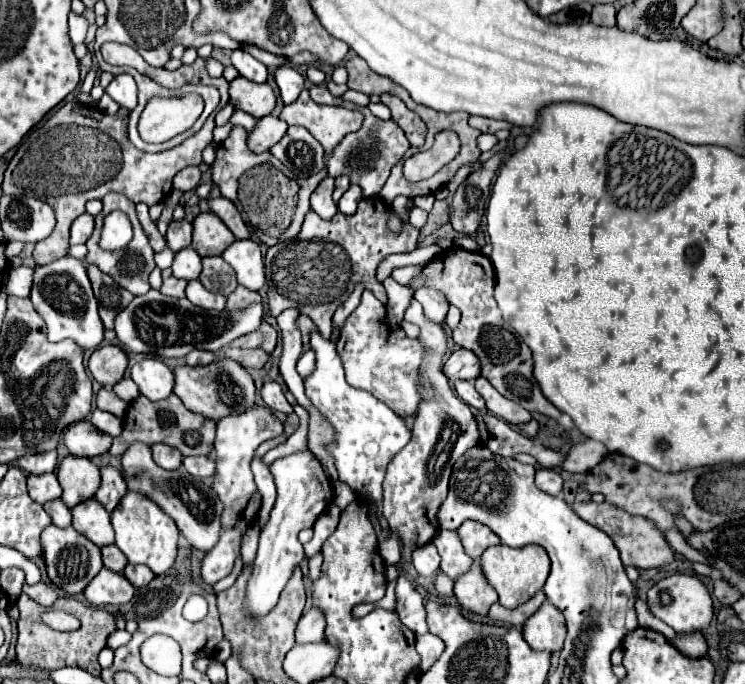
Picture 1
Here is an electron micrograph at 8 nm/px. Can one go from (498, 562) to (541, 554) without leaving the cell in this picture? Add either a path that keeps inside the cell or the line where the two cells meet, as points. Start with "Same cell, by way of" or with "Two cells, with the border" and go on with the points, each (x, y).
Same cell, by way of (519, 560)

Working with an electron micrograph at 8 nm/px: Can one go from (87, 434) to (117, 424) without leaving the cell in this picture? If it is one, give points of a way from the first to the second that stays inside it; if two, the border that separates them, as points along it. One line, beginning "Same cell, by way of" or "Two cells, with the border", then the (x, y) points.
Two cells, with the border (88, 419), (99, 431), (102, 431), (103, 433), (106, 433), (107, 435), (110, 435), (114, 438)

